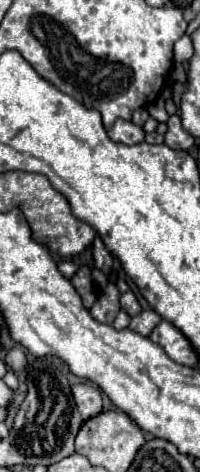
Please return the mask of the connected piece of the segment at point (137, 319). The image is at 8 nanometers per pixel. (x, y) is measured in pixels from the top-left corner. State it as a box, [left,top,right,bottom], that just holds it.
[129,309,161,337]

